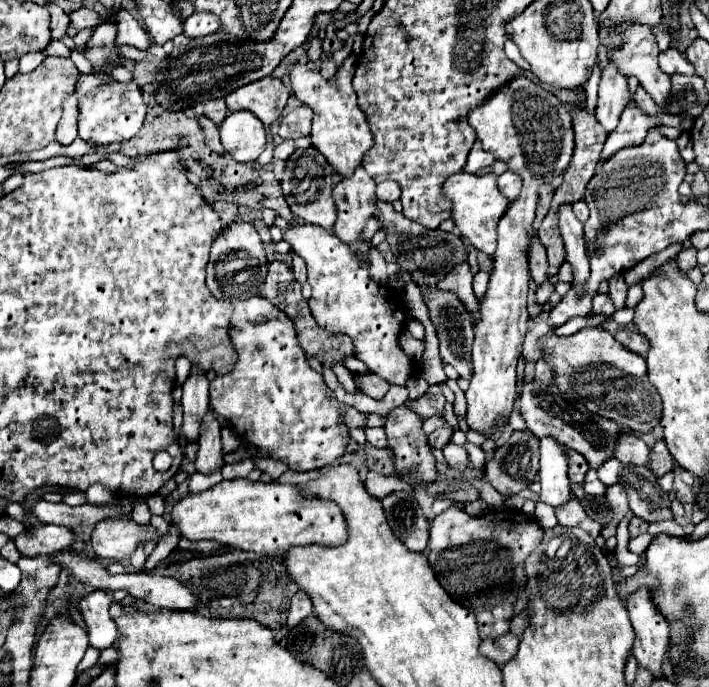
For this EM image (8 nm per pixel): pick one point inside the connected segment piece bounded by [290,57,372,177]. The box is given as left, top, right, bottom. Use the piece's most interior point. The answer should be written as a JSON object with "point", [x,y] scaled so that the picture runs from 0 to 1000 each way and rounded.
{"point":[478,191]}

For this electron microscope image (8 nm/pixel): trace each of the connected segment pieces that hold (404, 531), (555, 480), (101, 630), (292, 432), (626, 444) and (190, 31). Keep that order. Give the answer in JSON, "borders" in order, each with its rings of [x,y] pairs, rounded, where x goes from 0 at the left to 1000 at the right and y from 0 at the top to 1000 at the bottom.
{"borders":[[[[561,715],[539,726],[542,747],[556,779],[584,805],[595,805],[604,793],[604,770],[606,761],[595,750],[595,741],[584,721],[573,715]]],[[[781,636],[762,639],[762,706],[764,729],[787,738],[801,729],[804,700],[801,700],[801,665],[798,648],[787,645]]],[[[133,860],[133,863],[121,866],[118,872],[113,872],[113,878],[110,878],[116,898],[121,904],[121,913],[124,913],[127,942],[133,942],[138,948],[158,942],[169,930],[166,913],[152,892],[155,878],[158,878],[158,872],[147,860]]],[[[372,432],[333,438],[322,485],[327,502],[333,505],[336,525],[322,546],[305,549],[296,557],[296,587],[305,601],[327,616],[341,642],[364,654],[375,654],[384,668],[398,671],[412,686],[454,683],[482,665],[494,639],[494,624],[485,619],[482,587],[477,587],[471,572],[460,563],[457,549],[434,531],[429,511],[420,502],[415,470],[406,464],[406,459],[401,459],[401,453],[392,447],[384,447],[384,441],[378,441]]],[[[880,630],[874,633],[874,645],[869,645],[869,668],[886,677],[911,677],[917,671],[917,654],[894,630]]],[[[274,19],[260,31],[260,51],[288,54],[310,42],[310,28],[299,19]]]]}

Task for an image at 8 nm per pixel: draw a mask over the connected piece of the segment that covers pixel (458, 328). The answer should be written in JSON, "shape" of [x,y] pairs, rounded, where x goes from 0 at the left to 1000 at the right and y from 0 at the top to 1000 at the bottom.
{"shape":[[[612,418],[606,426],[595,421],[595,429],[606,450],[606,464],[618,482],[623,525],[635,528],[649,543],[652,552],[663,552],[666,549],[666,496],[669,496],[666,461],[660,459],[660,453],[649,441],[649,435],[643,435],[643,429],[632,426],[632,424],[621,424],[618,418]]]}

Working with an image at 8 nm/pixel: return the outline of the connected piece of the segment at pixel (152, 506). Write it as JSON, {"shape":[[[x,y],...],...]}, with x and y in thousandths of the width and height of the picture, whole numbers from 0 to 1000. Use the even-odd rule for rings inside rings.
{"shape":[[[224,719],[212,721],[206,732],[216,750],[230,750],[233,747],[233,728]]]}

